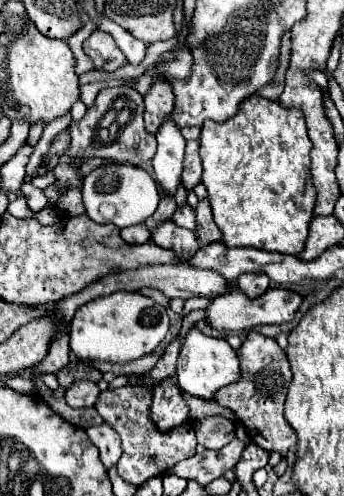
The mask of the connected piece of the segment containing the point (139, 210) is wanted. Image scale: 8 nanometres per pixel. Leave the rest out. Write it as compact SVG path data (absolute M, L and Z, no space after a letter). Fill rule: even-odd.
M107 163L83 177L83 205L89 219L95 223L115 223L121 227L131 227L143 223L159 205L159 193L155 179L141 167L129 163Z

